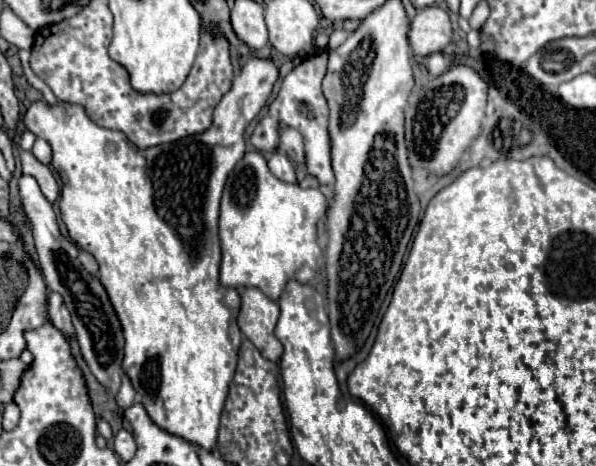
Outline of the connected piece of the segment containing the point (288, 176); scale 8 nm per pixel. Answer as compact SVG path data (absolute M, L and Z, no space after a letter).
M274 152L272 158L268 160L268 166L272 170L272 174L276 178L280 178L282 182L288 182L288 184L296 184L296 168L294 164L290 162L290 158L282 152Z

